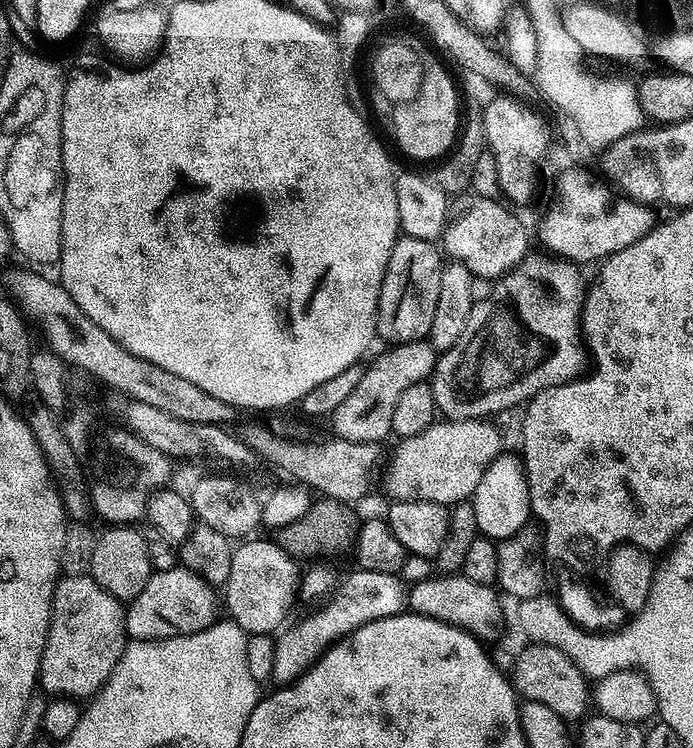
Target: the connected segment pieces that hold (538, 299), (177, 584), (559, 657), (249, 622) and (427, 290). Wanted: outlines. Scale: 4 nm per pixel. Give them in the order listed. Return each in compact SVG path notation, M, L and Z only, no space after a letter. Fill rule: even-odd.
M529 254L512 271L505 273L492 285L490 298L486 302L473 303L470 310L470 318L466 318L466 330L462 330L462 338L454 342L454 346L449 352L443 353L436 361L436 369L430 377L436 411L444 420L478 420L481 418L495 417L495 412L504 412L507 408L519 409L527 405L529 400L533 400L539 392L546 390L550 386L566 384L569 380L577 379L581 375L584 360L586 364L586 348L582 343L582 333L580 330L580 312L584 309L584 297L586 295L586 280L580 277L581 269L577 265L559 258L551 258L549 255L535 256Z
M177 566L174 570L153 572L146 586L142 586L142 594L127 605L124 627L132 640L167 640L173 633L197 632L217 619L216 600L218 604L212 585L188 568Z
M529 643L516 660L514 687L525 701L545 703L567 722L580 722L590 712L590 680L562 650L545 644Z
M245 539L233 547L230 576L222 587L222 600L228 603L227 615L232 623L237 624L242 631L251 635L272 634L287 618L292 602L298 598L302 572L296 569L299 568L297 561L286 554L286 550L275 539L256 539Z
M401 235L382 278L382 290L376 311L376 335L389 345L405 344L427 337L434 326L434 310L438 307L438 290L442 287L442 252L431 240Z

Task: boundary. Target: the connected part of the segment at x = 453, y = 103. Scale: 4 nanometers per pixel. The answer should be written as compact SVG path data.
M439 55L436 56L423 57L424 73L418 94L414 94L410 102L402 102L391 109L392 136L397 146L412 160L439 161L447 157L462 128L462 100L460 104L456 84L451 74L444 69L445 61Z

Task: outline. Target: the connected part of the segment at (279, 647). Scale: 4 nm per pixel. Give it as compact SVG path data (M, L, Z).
M364 569L352 570L338 586L338 596L333 595L324 610L302 621L294 630L276 642L272 678L275 683L291 683L319 659L327 647L348 636L355 629L372 621L399 615L404 608L406 590L403 583L392 575L379 574Z

